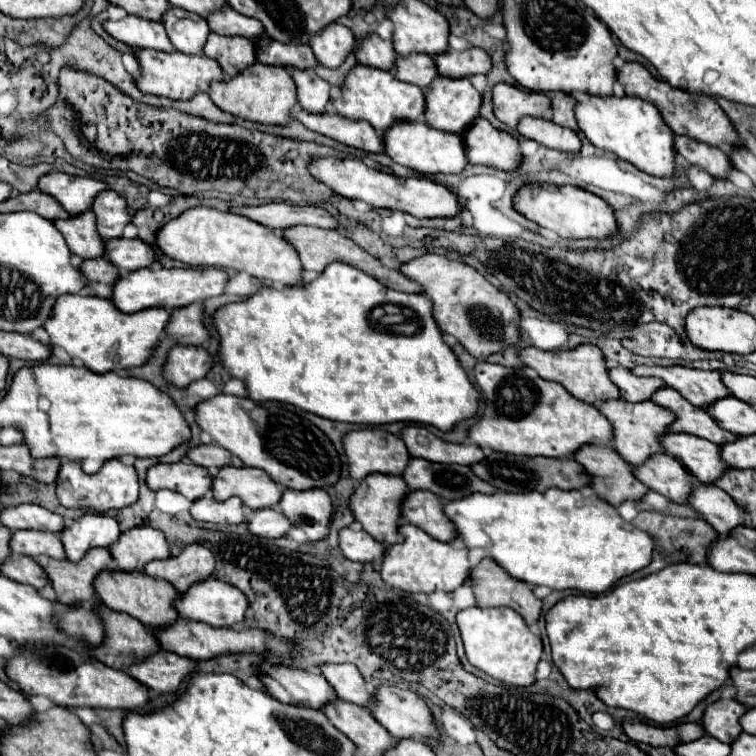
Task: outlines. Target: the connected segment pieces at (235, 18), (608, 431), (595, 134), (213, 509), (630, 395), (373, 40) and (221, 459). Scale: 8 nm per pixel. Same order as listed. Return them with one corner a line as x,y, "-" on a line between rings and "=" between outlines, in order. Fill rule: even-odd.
229,7
209,13
207,25
209,25
209,31
217,35
241,35
247,39
255,39
263,35
263,25
259,21
253,21
251,17
235,13
=
483,361
475,365
475,379
485,411
471,427
469,439
479,447
527,457
573,457
581,445
613,441
613,425
595,405
573,397
563,385
545,381
531,369
509,369
=
589,95
587,101
579,101
575,105
575,119
579,129
585,133
585,137
599,149
615,153
619,159
633,163
637,169
653,175
653,177
671,177
675,171
675,151
673,151
673,131
661,121
661,115
657,113
657,107
649,101
643,101
635,95
=
201,497
193,503
191,515
197,521
211,521
211,523
243,523
243,503
237,497
231,497
227,501
215,501
213,497
=
609,369
609,377
615,381
615,385
621,389
621,399
631,401
631,403
641,403
641,401
651,401
651,395
665,385
661,379
653,377
637,377
629,373
627,369
=
369,33
355,49
355,57
361,65
389,71
393,67
393,61
397,55
393,53
391,41
381,39
377,33
=
217,445
195,447
195,449
189,451
189,459
195,465
207,467
207,469
221,469
221,467
229,467
229,465
231,467
241,467
243,465
233,453
229,453
227,449
217,447

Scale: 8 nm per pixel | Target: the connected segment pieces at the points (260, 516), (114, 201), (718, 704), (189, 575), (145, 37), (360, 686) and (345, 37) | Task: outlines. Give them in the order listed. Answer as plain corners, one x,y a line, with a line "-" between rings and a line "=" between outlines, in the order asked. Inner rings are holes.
257,509
253,511
249,529
253,535
279,539
285,537
289,529
293,529
293,523
279,509
=
103,191
95,199
93,213
97,213
97,229
105,241
121,237
123,229
131,223
127,201
115,191
=
719,699
707,707
703,715
703,727
715,739
723,743
733,743
743,733
739,719
745,711
747,707
735,699
=
199,543
185,545
183,551
175,557
167,557
161,561
149,561
145,565
145,573
149,577
161,577
169,581
179,593
189,589
189,585
211,577
213,573
213,553
=
127,15
121,21
103,21
103,29
115,37
117,41
127,43
129,47
145,47
145,49
157,49
157,51
175,51
163,25
137,17
=
327,663
327,665
317,665
319,673
327,679
327,683
335,689
337,697
345,699
345,701
353,701
361,707
369,707
371,699
371,691
365,687
365,679
361,677
359,669
351,663
=
333,23
321,33
317,33
315,37
311,37
309,45
319,65
339,67
343,59
355,49
355,39
353,39
353,33
345,25

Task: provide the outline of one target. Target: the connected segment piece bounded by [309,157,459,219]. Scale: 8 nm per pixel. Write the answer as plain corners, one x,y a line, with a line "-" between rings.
317,157
309,163
309,173
325,183
329,189
347,199
361,199
375,209
393,209
403,211
413,217
453,217
459,211
457,199
449,193
447,187
433,183
425,177
401,179
393,173
383,173
367,167
359,159
337,159
337,157

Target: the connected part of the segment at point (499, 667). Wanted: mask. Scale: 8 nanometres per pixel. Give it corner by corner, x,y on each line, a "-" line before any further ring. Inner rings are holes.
509,607
463,609
457,615
457,625
463,637
467,659
473,667
485,671
487,675
515,687
527,687
535,683
535,669
543,655
543,643
539,651
539,637
531,633
525,621

